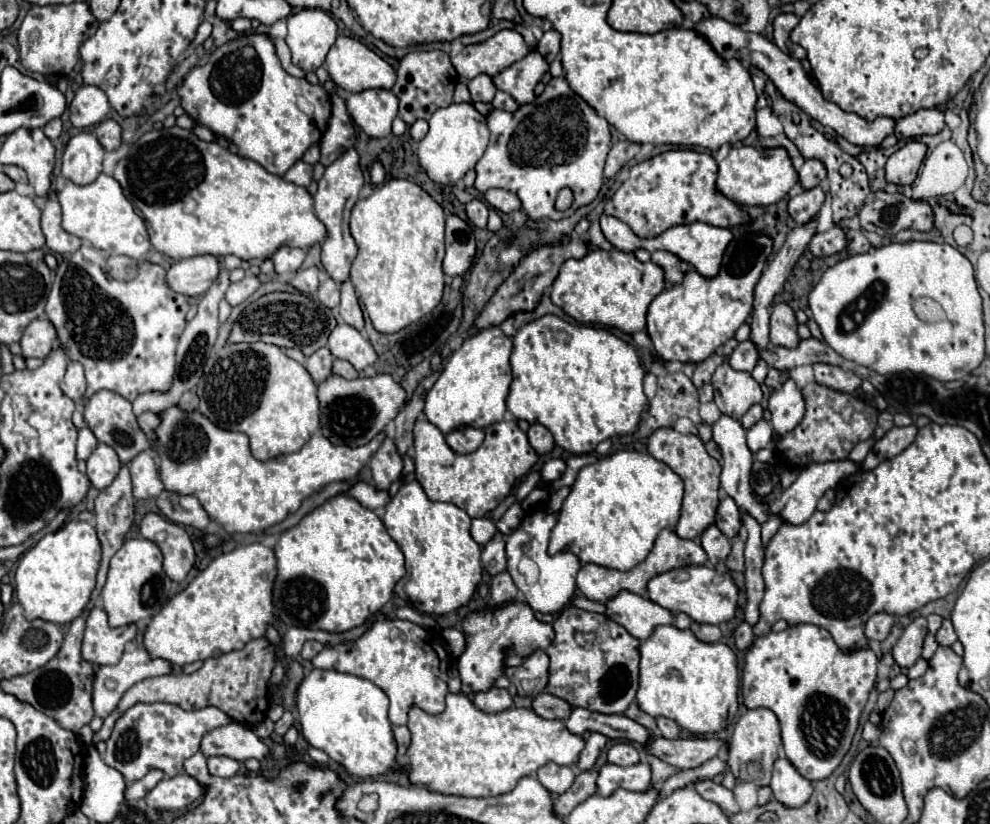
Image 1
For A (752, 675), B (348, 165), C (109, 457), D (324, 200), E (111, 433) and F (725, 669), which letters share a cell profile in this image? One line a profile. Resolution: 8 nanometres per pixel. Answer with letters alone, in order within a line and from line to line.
A
B D
C
E
F

